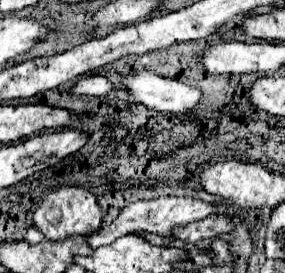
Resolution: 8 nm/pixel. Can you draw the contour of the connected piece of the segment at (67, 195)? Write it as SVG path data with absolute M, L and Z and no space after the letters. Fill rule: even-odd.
M62 187L50 193L44 201L38 203L34 211L34 227L48 239L48 241L62 241L68 237L88 237L96 233L102 225L102 211L98 207L96 197L82 189L82 187Z

